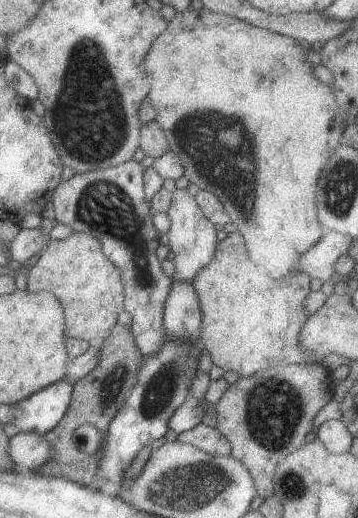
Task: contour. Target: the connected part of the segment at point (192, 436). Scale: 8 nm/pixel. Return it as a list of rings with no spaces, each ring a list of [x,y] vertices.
[[[203,423],[189,431],[181,432],[177,439],[214,456],[225,457],[231,453],[229,440],[217,428],[211,428]]]

